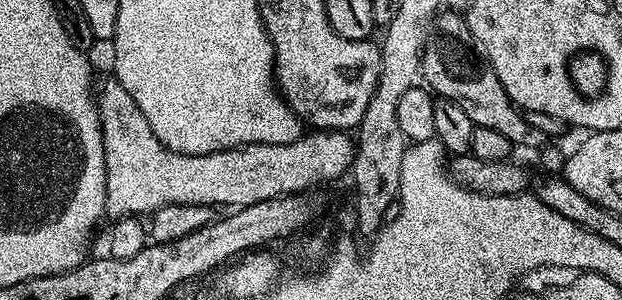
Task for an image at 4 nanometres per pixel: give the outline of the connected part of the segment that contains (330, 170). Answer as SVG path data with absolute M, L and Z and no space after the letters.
M110 77L101 88L96 91L96 102L98 104L98 120L102 126L102 144L104 145L104 165L106 166L106 215L110 217L121 217L124 215L132 215L135 217L146 217L151 213L160 210L164 205L172 205L173 203L183 203L184 205L196 205L197 207L209 207L217 209L217 207L226 207L222 209L237 209L247 207L248 205L256 205L260 201L268 201L275 199L281 195L296 195L299 193L309 192L317 183L330 183L333 179L338 179L342 174L351 170L354 162L354 153L356 143L353 138L349 139L346 131L331 131L329 129L314 129L309 133L303 133L293 141L284 143L248 143L244 147L233 147L227 151L213 151L207 155L185 155L184 153L176 153L172 149L168 149L156 137L156 133L152 133L152 129L148 125L148 121L144 117L144 113L140 113L140 109L136 105L136 101L132 101L132 93L128 93L128 89L124 89L124 85L117 79Z

